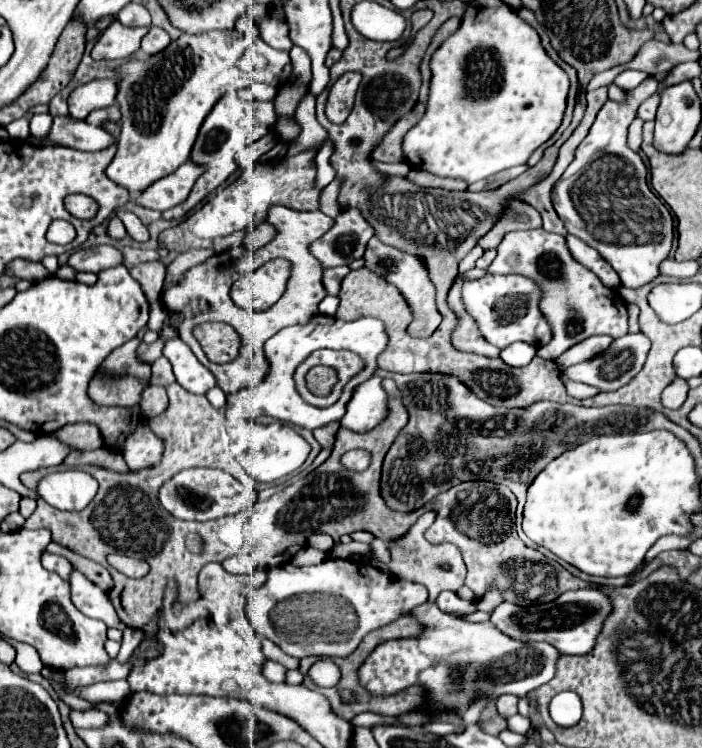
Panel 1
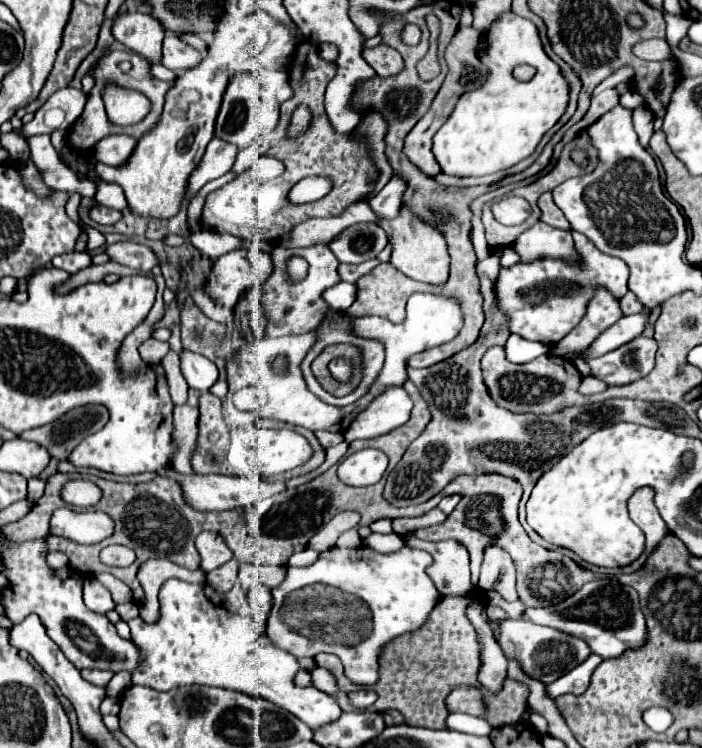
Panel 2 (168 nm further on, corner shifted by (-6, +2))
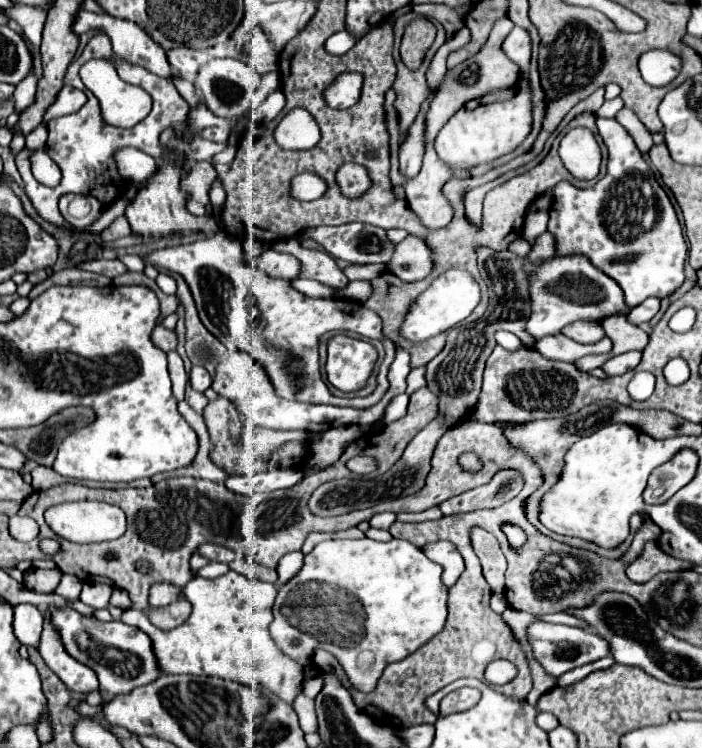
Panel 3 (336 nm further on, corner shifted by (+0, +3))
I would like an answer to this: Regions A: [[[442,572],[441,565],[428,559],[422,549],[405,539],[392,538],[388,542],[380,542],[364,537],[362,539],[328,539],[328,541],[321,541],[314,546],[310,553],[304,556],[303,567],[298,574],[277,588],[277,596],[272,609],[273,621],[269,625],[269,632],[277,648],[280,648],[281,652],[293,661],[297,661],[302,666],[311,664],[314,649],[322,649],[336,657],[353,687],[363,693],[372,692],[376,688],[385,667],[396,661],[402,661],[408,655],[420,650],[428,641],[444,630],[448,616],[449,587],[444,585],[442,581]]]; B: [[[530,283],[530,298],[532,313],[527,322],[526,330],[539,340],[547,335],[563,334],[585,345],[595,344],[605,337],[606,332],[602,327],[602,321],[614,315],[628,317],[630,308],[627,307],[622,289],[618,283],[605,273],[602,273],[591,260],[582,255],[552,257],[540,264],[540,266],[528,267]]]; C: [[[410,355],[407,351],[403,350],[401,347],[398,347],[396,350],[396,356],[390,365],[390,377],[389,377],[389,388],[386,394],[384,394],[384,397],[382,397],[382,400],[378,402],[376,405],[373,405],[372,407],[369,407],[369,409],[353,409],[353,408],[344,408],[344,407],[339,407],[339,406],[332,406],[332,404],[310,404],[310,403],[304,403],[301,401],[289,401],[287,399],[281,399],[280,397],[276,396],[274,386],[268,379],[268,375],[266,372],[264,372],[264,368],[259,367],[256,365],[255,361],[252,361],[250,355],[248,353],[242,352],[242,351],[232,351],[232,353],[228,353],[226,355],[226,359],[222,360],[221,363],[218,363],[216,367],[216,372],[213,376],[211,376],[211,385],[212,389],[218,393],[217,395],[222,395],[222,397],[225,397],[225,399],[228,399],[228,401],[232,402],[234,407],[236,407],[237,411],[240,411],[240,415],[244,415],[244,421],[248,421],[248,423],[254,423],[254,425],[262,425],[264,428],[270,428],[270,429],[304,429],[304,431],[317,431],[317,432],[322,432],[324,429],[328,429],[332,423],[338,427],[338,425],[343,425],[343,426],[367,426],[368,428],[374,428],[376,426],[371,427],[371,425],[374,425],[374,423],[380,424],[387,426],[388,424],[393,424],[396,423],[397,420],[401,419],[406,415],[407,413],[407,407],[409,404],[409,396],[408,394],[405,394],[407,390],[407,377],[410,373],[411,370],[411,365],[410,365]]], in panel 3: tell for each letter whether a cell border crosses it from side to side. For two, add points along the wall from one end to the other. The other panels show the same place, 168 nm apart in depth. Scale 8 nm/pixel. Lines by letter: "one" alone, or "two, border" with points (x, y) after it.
A: one
B: two, border (600, 323), (592, 320), (576, 320), (568, 324), (561, 333)
C: two, border (404, 394), (396, 394), (388, 402), (380, 420), (381, 422)

